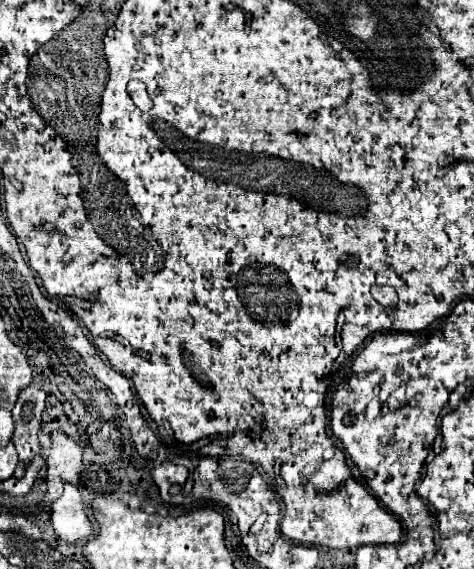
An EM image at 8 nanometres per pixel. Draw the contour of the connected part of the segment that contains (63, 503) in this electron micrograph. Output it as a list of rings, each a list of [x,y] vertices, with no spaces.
[[[64,484],[64,492],[52,502],[52,526],[60,540],[78,542],[92,534],[92,524],[86,516],[80,492],[72,484]]]

